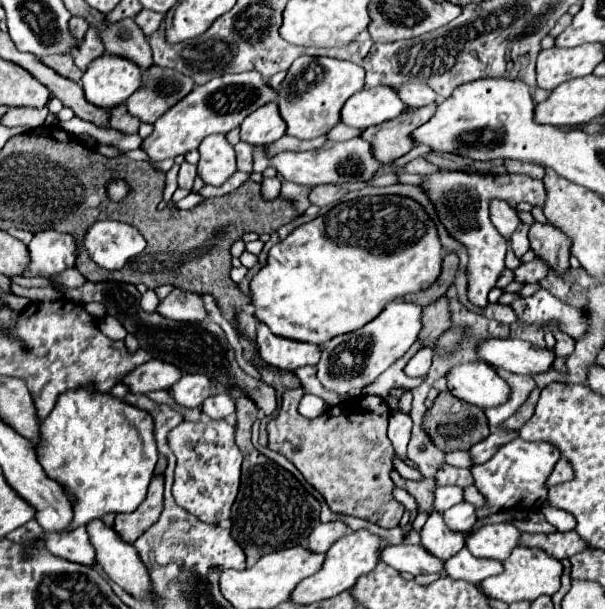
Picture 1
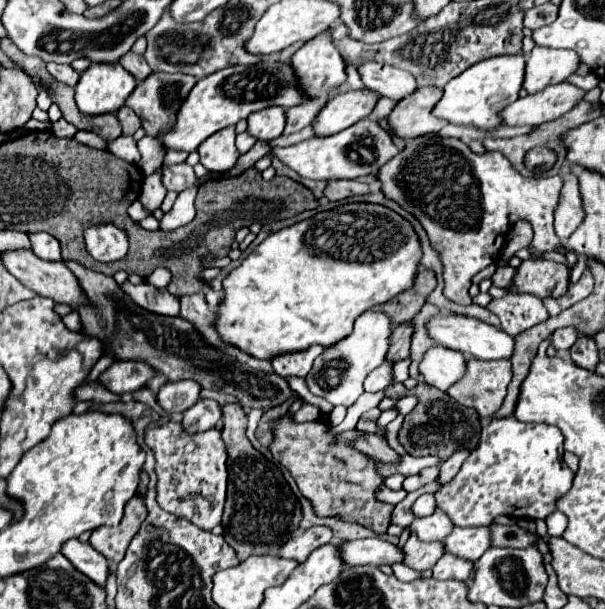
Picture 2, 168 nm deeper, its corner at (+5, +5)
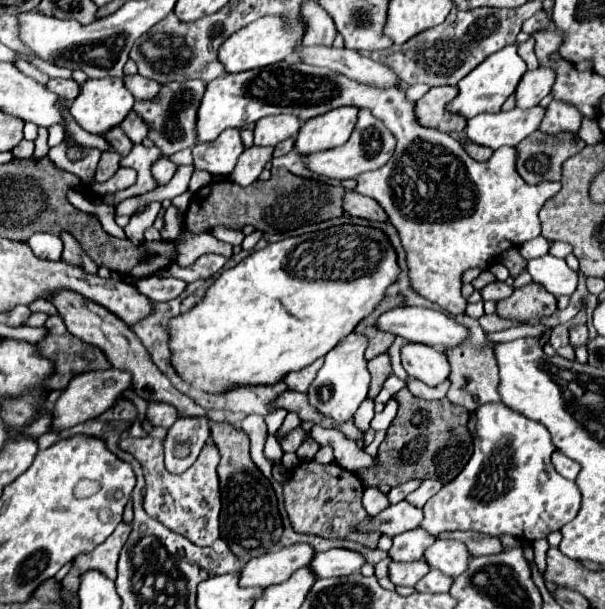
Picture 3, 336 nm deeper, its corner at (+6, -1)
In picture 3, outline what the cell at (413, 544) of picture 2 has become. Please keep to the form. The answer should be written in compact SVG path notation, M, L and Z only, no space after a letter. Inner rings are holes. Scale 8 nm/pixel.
M392 562L388 566L388 578L394 582L394 586L414 586L422 576L426 576L430 566L426 562Z

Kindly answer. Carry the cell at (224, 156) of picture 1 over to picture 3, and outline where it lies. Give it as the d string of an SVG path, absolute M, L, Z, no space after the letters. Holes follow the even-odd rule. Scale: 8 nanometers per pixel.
M236 128L224 130L214 142L202 142L192 148L194 166L220 176L228 176L234 170L236 160L242 152L244 144Z

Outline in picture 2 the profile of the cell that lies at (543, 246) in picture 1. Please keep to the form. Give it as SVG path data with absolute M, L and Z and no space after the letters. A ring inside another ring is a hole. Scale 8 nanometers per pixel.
M529 258L517 268L511 292L529 292L535 296L563 296L569 288L569 268L559 262Z

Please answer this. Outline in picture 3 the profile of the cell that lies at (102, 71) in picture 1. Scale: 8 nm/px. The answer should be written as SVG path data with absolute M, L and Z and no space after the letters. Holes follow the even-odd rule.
M120 78L86 80L70 106L74 120L90 134L104 134L116 128L132 110L134 96Z

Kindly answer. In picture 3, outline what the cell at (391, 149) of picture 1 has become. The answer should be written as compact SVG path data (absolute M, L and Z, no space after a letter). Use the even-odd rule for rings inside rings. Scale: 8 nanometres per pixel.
M438 86L416 102L416 116L420 124L440 132L460 132L466 128L464 116L446 110L448 102L458 94L458 86Z

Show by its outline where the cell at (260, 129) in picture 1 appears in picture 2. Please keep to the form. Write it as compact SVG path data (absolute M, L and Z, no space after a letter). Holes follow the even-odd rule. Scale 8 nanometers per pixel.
M279 106L257 110L247 118L247 132L251 136L261 134L261 138L257 140L273 140L273 138L267 138L267 134L281 136L283 128L285 128L285 110Z

